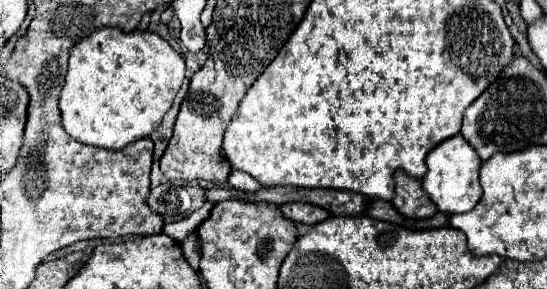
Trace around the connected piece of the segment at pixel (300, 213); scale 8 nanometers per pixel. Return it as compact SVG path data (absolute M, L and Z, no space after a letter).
M285 203L285 205L281 205L281 211L287 219L291 219L295 223L307 223L307 225L321 223L329 217L329 213L323 207L309 205L309 203Z

